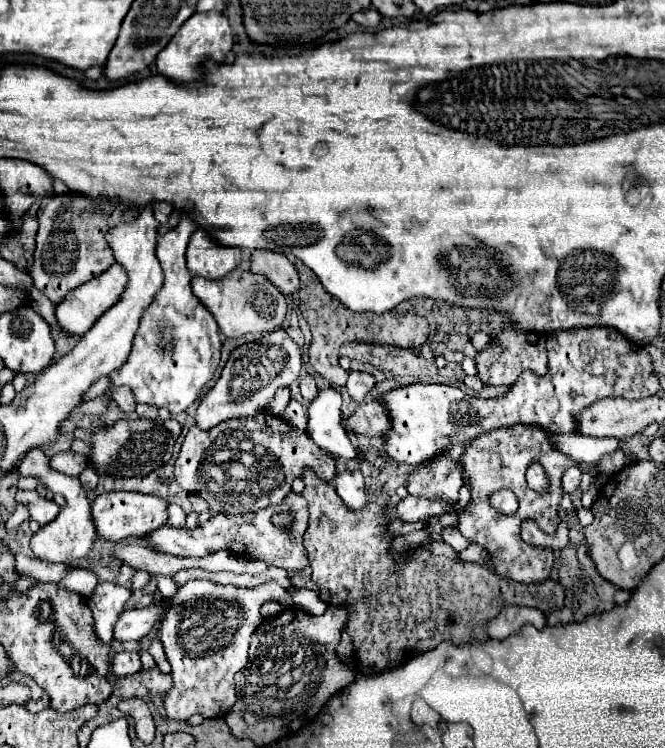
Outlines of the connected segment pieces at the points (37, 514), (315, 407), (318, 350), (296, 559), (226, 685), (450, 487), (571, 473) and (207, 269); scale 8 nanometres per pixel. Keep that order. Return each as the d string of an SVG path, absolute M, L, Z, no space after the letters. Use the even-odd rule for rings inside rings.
M17 491L17 503L27 505L31 519L35 519L41 527L51 523L59 513L59 505L55 501L39 497L37 491Z
M321 389L309 403L307 413L307 433L323 451L345 461L359 457L359 449L351 445L347 431L341 427L341 395L337 389Z
M295 259L295 267L299 271L301 289L299 289L299 309L303 319L309 323L313 333L313 343L309 347L309 363L311 367L325 377L333 387L343 387L347 373L339 367L339 347L347 341L359 341L359 343L379 343L379 345L393 345L403 349L415 349L421 347L429 337L429 323L415 315L415 313L353 313L347 309L341 301L337 301L333 295L325 291L321 281L309 267L305 267L299 259Z
M291 491L291 495L287 495L287 499L283 499L279 505L265 507L257 513L247 513L247 515L237 515L237 517L227 515L227 513L219 513L195 529L175 529L175 527L155 529L153 533L147 535L147 543L151 549L155 549L159 553L181 555L181 557L203 557L207 553L219 551L219 549L235 551L237 555L241 551L241 553L249 553L247 557L251 557L251 559L265 561L267 565L283 567L285 571L301 571L309 565L307 551L303 547L303 533L307 531L307 523L309 523L307 501L303 499L303 495L297 495ZM287 509L293 511L293 515L295 515L295 523L293 523L291 533L283 533L281 529L271 525L271 517L275 513L281 513Z
M189 581L183 587L177 589L173 597L167 597L167 611L163 613L161 627L159 627L159 639L163 643L167 661L171 663L171 677L173 677L173 687L165 693L163 705L167 711L169 719L177 721L187 721L191 715L199 713L205 719L213 717L225 717L233 703L237 701L235 697L235 681L233 675L245 667L247 663L247 649L251 643L251 635L261 623L261 605L265 601L279 601L281 605L293 605L291 595L277 585L275 581L257 585L253 589L247 587L235 587L235 585L219 585L213 581Z
M443 449L427 463L427 467L409 473L407 491L417 497L447 497L449 501L455 501L463 483L461 461L451 459L449 451Z
M569 467L565 473L563 473L563 489L567 493L575 491L579 487L579 481L581 481L581 469L579 467Z
M195 231L187 247L187 269L191 275L203 275L207 279L223 279L229 271L241 263L241 249L219 247L211 243L203 231Z

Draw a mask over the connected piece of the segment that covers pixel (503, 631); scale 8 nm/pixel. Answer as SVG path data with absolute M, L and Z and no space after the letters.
M507 605L501 613L487 621L485 631L491 639L505 639L517 633L523 625L535 625L537 629L545 627L545 615L535 607L521 607L521 605Z

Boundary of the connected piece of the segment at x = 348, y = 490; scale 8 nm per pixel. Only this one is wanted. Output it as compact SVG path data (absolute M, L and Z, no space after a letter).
M343 471L337 473L333 479L333 485L337 489L337 495L343 499L343 503L351 509L361 509L367 505L367 493L365 493L365 479L361 471Z

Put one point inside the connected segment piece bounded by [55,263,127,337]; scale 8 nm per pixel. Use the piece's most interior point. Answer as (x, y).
(76, 314)

